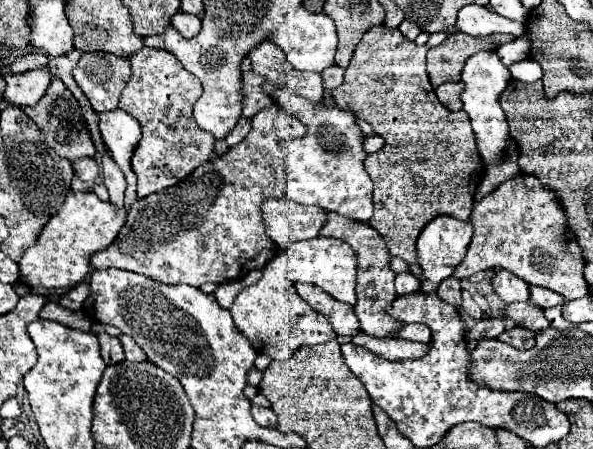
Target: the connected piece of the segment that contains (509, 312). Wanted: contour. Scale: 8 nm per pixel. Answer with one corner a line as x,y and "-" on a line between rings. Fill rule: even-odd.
511,303
501,311
503,319
513,321
517,327
531,329
535,333
545,331
549,327
547,317
543,315
543,309
535,307
533,303

